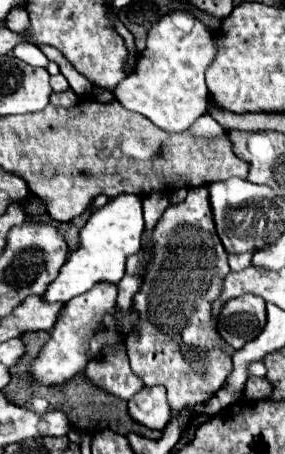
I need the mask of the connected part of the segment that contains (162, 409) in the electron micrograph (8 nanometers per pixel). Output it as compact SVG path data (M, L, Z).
M145 386L141 392L137 392L137 396L129 400L129 414L133 416L133 420L137 420L139 424L151 430L163 430L171 418L165 388Z

